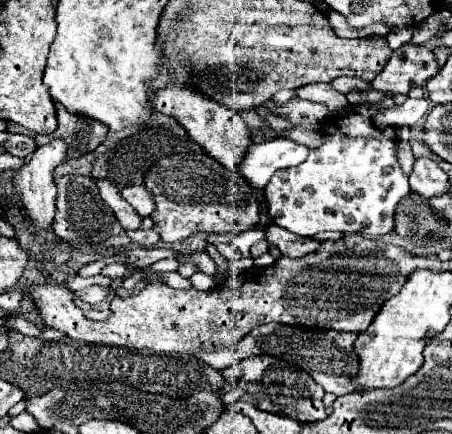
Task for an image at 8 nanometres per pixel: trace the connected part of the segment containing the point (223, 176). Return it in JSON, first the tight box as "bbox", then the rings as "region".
{"bbox":[146,153,260,243],"region":[[[178,153],[172,157],[166,157],[158,161],[148,173],[146,173],[146,187],[156,197],[156,211],[150,215],[154,221],[154,231],[160,235],[166,243],[176,243],[182,239],[188,239],[194,233],[206,231],[206,233],[242,233],[248,229],[254,229],[254,225],[260,225],[260,201],[254,195],[252,187],[246,183],[246,179],[216,159],[212,159],[206,153]]]}

